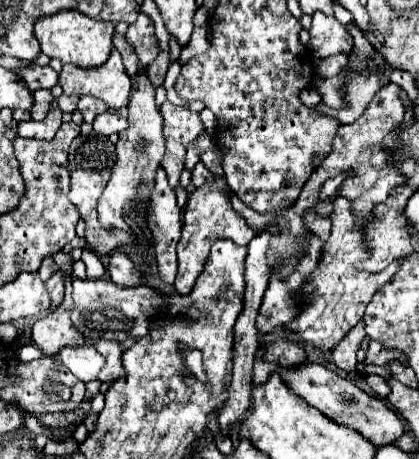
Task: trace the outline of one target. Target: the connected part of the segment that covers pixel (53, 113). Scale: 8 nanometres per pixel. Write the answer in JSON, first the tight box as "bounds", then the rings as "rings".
{"bounds":[19,109,61,141],"rings":[[[51,109],[43,121],[19,123],[19,135],[29,139],[51,141],[59,127],[61,127],[61,109]]]}

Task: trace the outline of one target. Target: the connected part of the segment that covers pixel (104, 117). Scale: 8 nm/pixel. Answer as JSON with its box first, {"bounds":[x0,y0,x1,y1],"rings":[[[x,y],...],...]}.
{"bounds":[93,113,127,135],"rings":[[[101,113],[93,121],[93,129],[99,135],[111,135],[111,133],[121,133],[127,127],[127,119],[119,113]]]}

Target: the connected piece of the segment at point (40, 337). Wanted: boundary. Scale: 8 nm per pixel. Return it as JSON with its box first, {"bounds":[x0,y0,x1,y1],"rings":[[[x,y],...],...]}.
{"bounds":[31,275,85,355],"rings":[[[70,275],[64,277],[64,299],[61,307],[43,319],[39,319],[33,325],[31,339],[33,343],[45,351],[45,355],[55,355],[59,349],[67,345],[83,345],[85,339],[83,335],[71,325],[71,311],[74,307],[74,301],[71,296],[72,278]]]}

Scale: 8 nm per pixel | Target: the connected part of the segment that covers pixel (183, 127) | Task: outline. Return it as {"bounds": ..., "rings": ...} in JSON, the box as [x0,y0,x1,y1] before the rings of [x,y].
{"bounds":[161,101,203,187],"rings":[[[169,101],[161,105],[163,113],[163,137],[167,141],[167,153],[163,157],[163,169],[167,171],[169,185],[177,187],[179,177],[185,163],[185,149],[187,145],[203,133],[203,123],[199,113],[189,111],[185,107],[177,107]]]}

